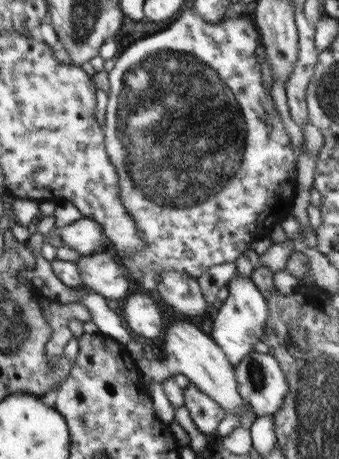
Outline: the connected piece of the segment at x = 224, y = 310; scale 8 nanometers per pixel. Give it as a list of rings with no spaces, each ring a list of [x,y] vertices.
[[[240,274],[232,277],[227,284],[229,294],[220,306],[220,309],[212,310],[211,337],[228,355],[230,363],[236,366],[242,358],[252,352],[254,344],[260,342],[264,336],[264,326],[268,318],[268,305],[258,287],[252,282],[252,278],[244,278]]]

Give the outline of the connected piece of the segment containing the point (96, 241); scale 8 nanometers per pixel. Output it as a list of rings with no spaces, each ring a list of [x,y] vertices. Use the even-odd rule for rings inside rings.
[[[82,217],[64,228],[55,225],[51,234],[63,239],[64,245],[78,251],[80,256],[92,255],[100,252],[104,246],[104,227],[92,217]]]

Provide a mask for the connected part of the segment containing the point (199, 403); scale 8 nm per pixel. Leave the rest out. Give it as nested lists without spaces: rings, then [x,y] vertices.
[[[191,384],[184,388],[184,406],[194,426],[211,440],[215,439],[217,427],[226,416],[223,408]]]

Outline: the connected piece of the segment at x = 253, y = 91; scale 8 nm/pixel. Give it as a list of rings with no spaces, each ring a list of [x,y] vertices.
[[[186,4],[180,15],[167,28],[142,37],[115,58],[115,66],[109,72],[110,94],[105,114],[106,125],[103,128],[104,144],[110,162],[118,173],[120,199],[128,213],[134,217],[140,237],[146,241],[146,248],[136,254],[126,254],[126,252],[117,254],[118,261],[124,266],[131,282],[141,281],[144,276],[143,270],[152,271],[156,280],[162,280],[162,271],[166,269],[185,272],[190,277],[198,279],[211,266],[235,262],[254,241],[269,237],[270,231],[276,225],[280,225],[281,221],[291,216],[290,211],[294,206],[298,189],[296,153],[284,124],[278,119],[277,108],[272,101],[274,97],[268,95],[268,90],[262,81],[261,65],[256,58],[256,49],[260,43],[260,33],[250,13],[229,14],[218,23],[208,23],[192,9],[192,5]]]

